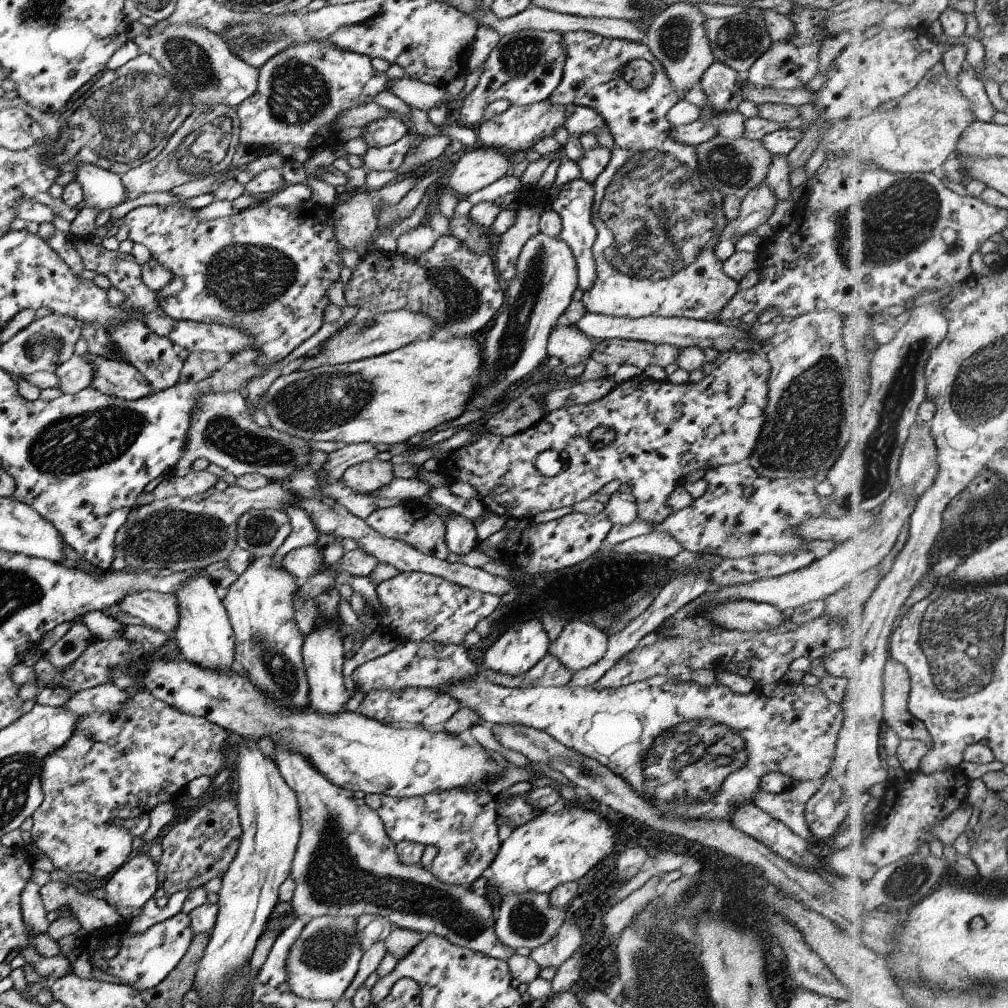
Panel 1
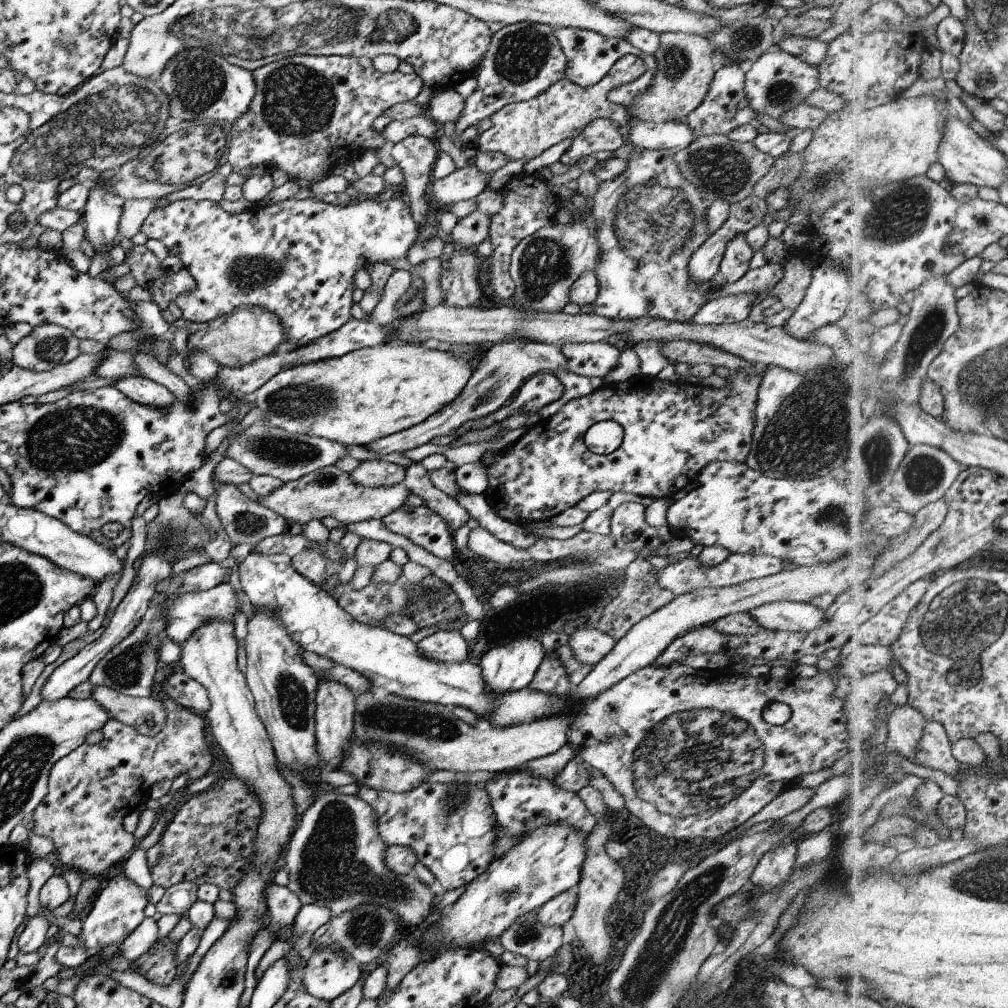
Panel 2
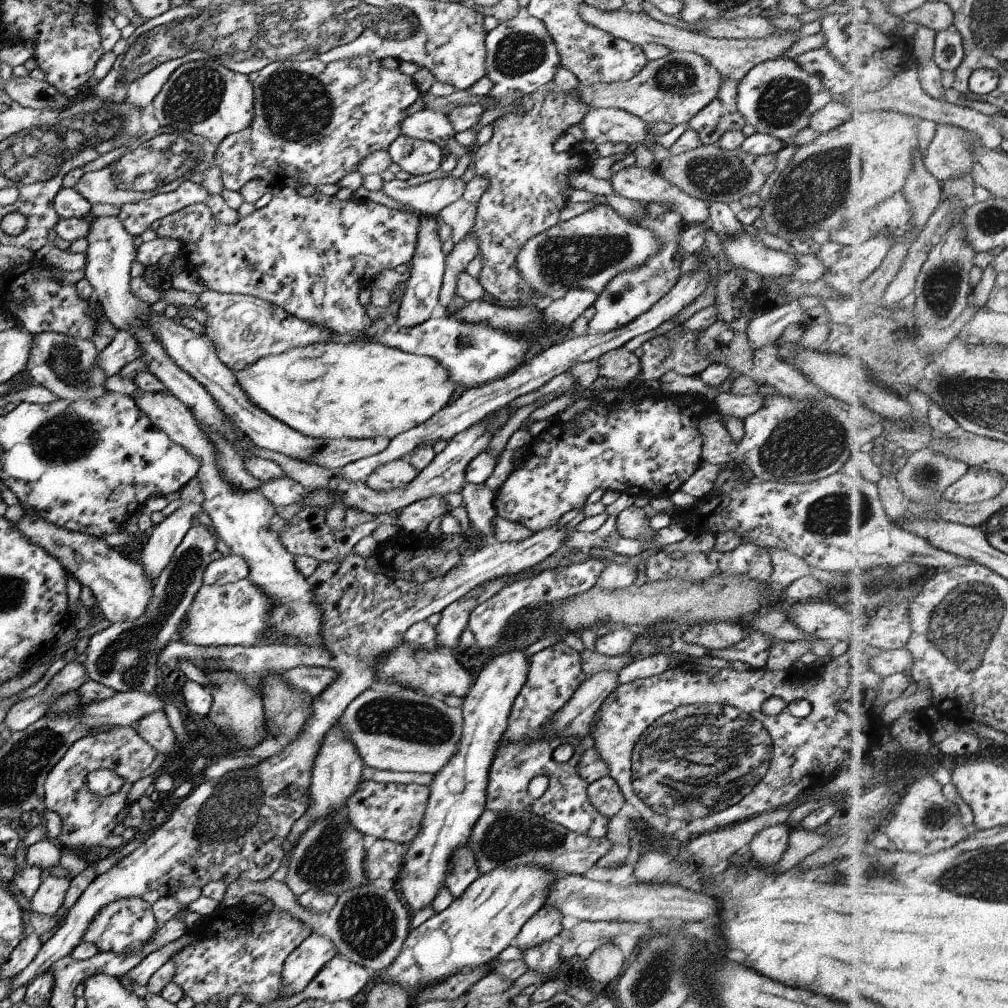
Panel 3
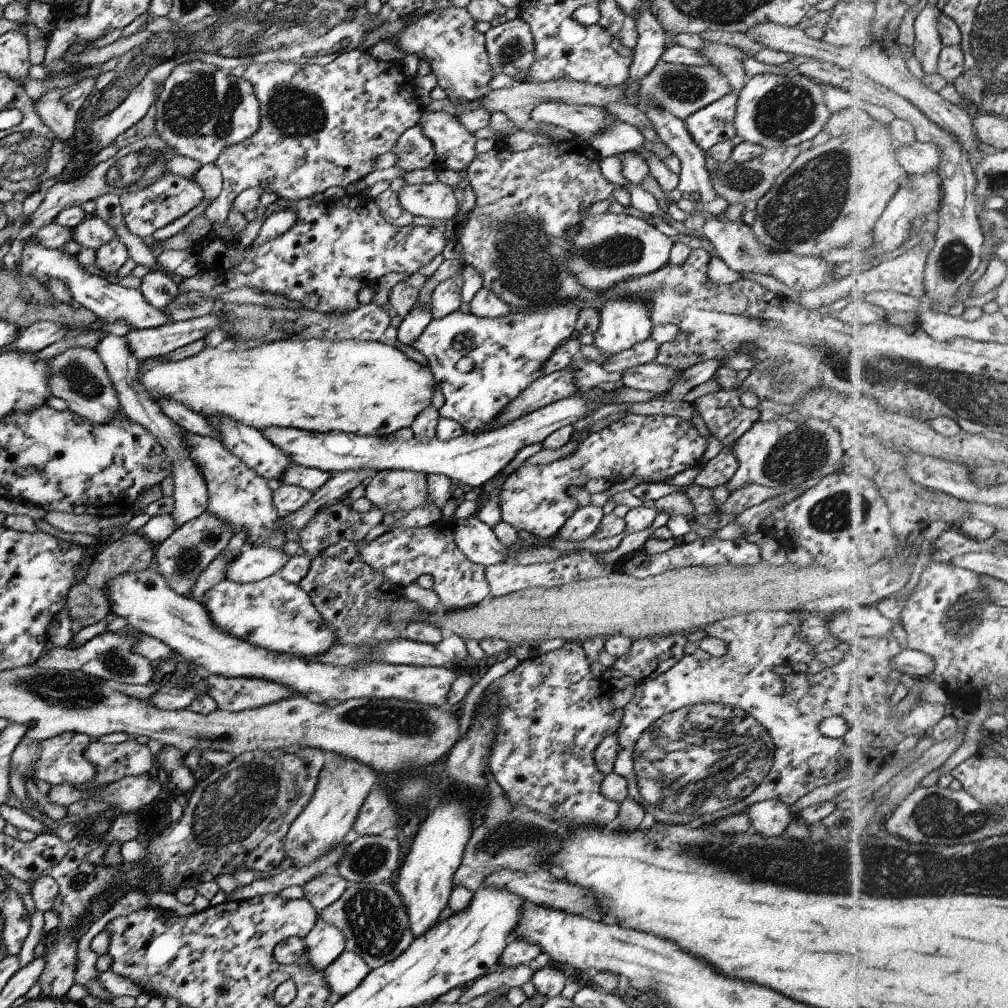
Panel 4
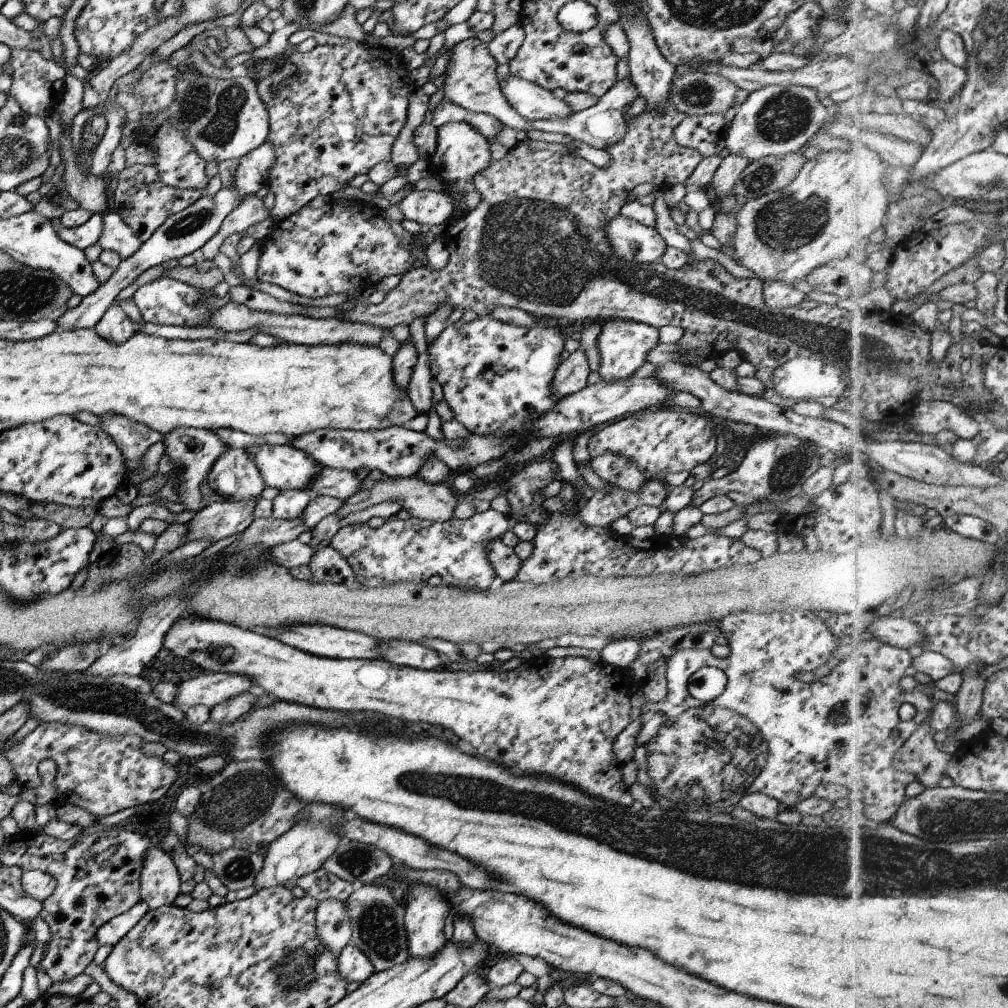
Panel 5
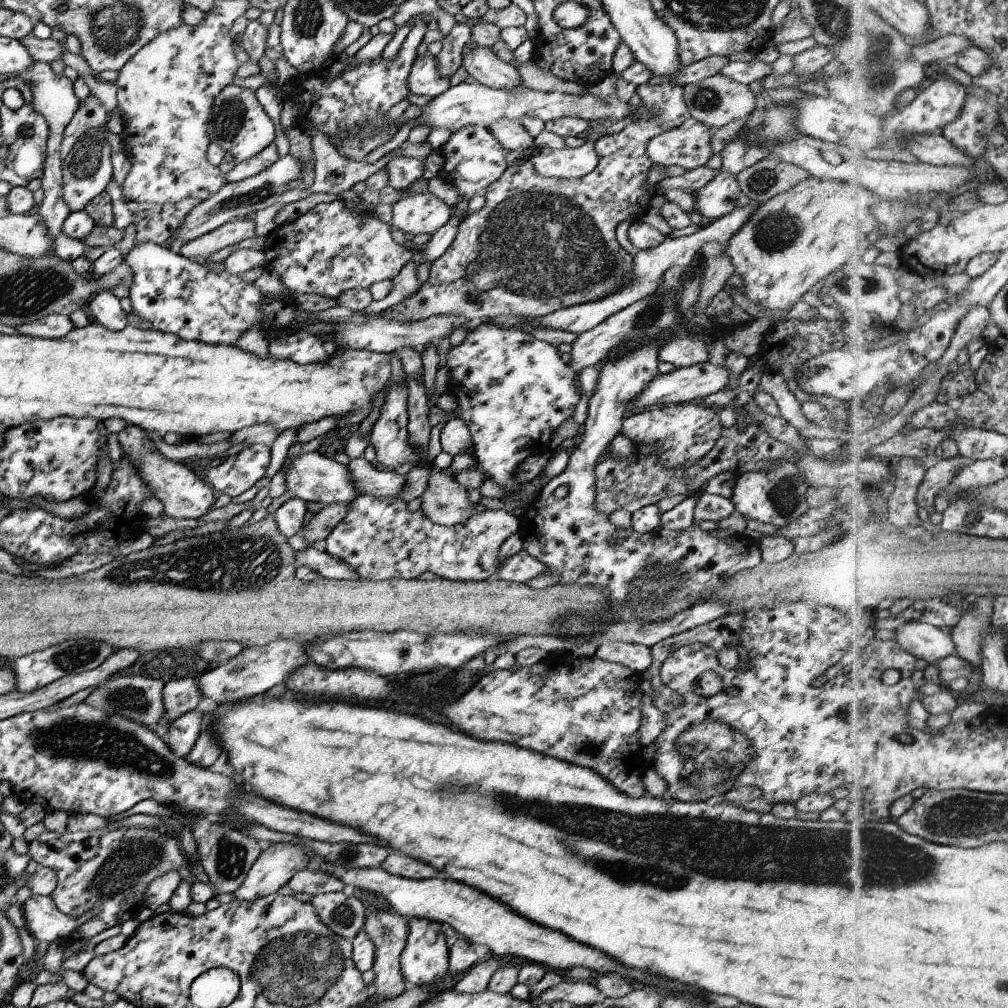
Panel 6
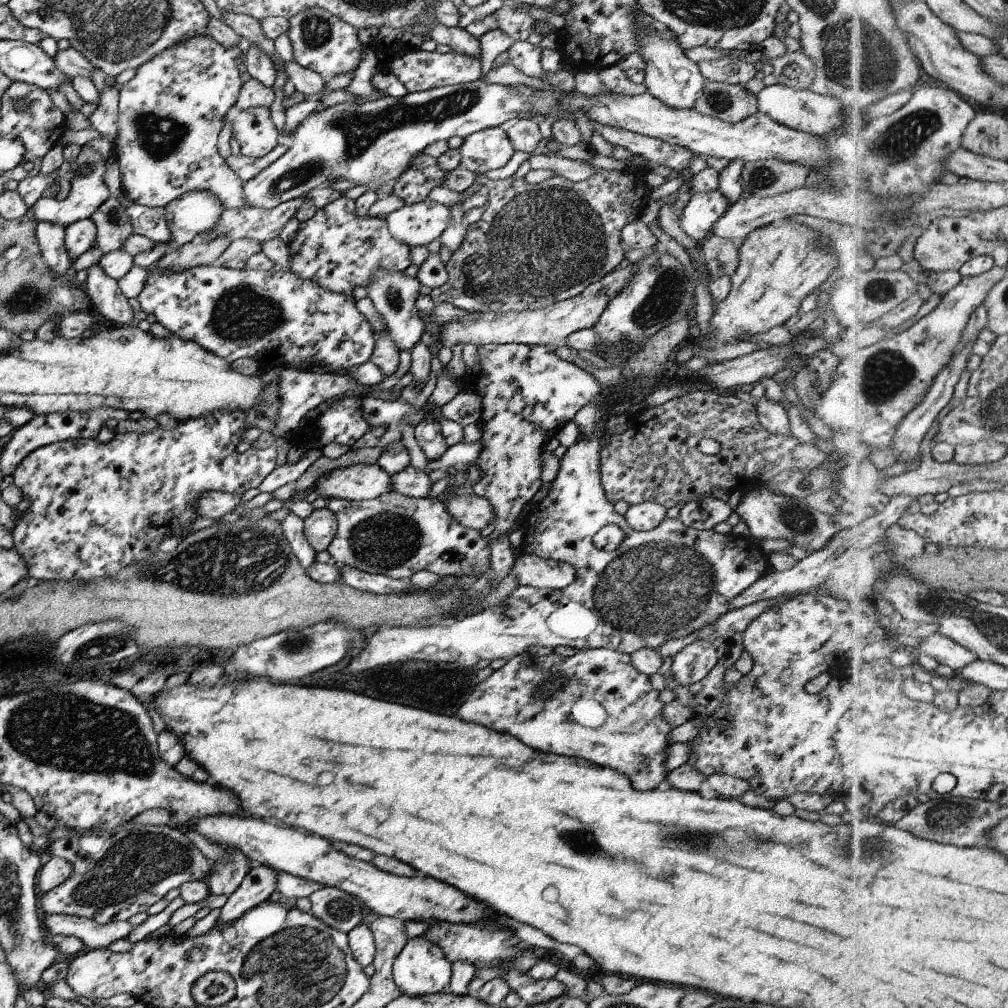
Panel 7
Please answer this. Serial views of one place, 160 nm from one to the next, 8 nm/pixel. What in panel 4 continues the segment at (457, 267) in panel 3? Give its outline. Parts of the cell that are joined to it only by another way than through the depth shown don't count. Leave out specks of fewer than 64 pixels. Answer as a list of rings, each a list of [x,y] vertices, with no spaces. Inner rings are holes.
[[[457,273],[435,286],[431,292],[429,304],[432,319],[443,318],[459,308],[461,283],[461,273]]]

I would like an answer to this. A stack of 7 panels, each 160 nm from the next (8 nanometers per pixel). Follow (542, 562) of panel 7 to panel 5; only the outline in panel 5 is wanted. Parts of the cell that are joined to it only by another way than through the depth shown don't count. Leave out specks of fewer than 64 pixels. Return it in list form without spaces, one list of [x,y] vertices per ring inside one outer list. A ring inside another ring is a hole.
[[[493,539],[484,544],[483,550],[495,576],[499,576],[503,583],[511,581],[521,564],[513,549],[501,540]]]

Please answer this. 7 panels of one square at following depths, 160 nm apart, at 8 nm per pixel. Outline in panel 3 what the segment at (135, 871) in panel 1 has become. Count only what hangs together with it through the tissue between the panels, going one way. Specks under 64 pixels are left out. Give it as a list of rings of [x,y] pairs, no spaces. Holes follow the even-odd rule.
[[[139,897],[115,900],[109,902],[105,908],[99,910],[99,914],[93,916],[93,920],[87,924],[87,930],[83,932],[82,942],[93,944],[99,952],[123,953],[127,956],[151,940],[155,932],[155,924],[157,922],[154,920],[151,906]]]

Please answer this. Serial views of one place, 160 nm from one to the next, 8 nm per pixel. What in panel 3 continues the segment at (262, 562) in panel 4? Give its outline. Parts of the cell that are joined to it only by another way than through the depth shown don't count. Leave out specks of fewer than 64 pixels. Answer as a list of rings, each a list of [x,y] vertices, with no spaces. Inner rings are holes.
[[[235,554],[211,561],[201,578],[202,585],[225,585],[246,579],[249,568],[243,558]]]

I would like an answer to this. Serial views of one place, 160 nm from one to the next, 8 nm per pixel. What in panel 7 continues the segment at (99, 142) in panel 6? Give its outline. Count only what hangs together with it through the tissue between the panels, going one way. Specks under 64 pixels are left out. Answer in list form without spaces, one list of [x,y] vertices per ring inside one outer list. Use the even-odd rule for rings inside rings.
[[[80,146],[79,154],[69,162],[72,170],[71,188],[63,200],[54,198],[39,198],[33,206],[33,218],[36,222],[51,222],[59,224],[61,228],[67,228],[69,224],[90,218],[91,214],[110,197],[109,191],[103,182],[103,173],[106,170],[106,162],[91,148],[91,146]]]

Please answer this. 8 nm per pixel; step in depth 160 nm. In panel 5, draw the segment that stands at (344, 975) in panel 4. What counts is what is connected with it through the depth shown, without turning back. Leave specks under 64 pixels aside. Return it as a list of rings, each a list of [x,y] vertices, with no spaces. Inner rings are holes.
[[[347,943],[336,955],[336,973],[347,984],[349,982],[363,982],[374,973],[371,961],[357,948]]]

